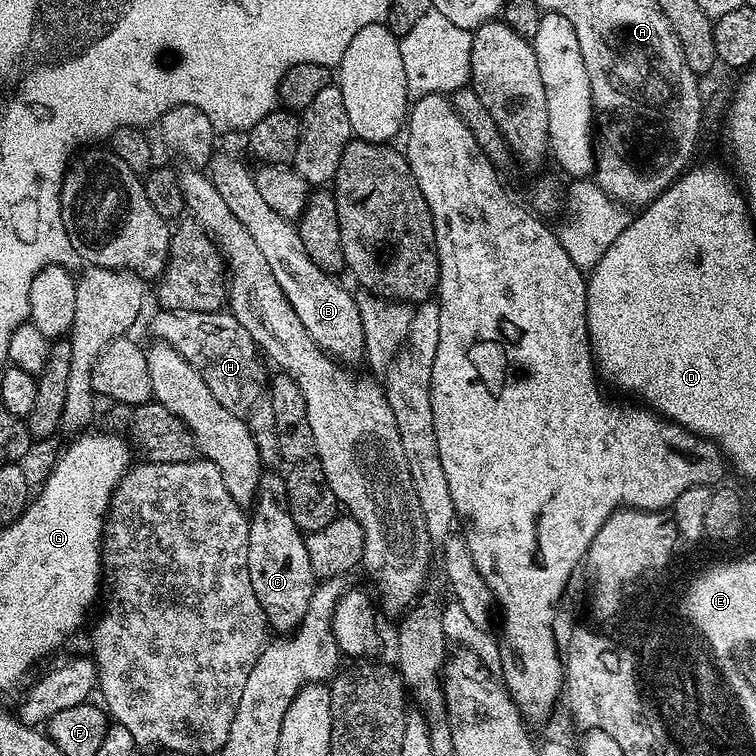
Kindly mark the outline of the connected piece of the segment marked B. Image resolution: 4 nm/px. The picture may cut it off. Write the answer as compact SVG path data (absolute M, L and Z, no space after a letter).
M216 154L206 166L206 175L211 180L214 190L218 190L218 194L222 194L226 206L230 206L230 214L234 214L234 218L238 218L238 222L242 222L242 226L246 226L246 230L250 230L250 238L254 238L254 242L258 242L258 250L262 250L266 262L270 262L270 274L274 274L274 282L278 282L278 286L282 288L282 294L286 296L294 314L298 316L298 322L302 322L302 326L306 328L317 347L321 351L327 352L333 360L341 365L352 366L348 364L361 363L364 360L364 335L362 334L362 318L356 305L355 295L351 291L348 293L336 281L339 279L335 275L321 270L310 258L310 254L306 254L306 246L302 246L302 238L297 225L293 221L287 220L282 214L270 210L270 205L263 200L262 194L258 194L258 186L254 186L253 169L251 167L248 169L236 156Z

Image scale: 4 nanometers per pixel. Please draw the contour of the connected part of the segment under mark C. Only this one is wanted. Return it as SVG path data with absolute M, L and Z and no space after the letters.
M265 471L260 477L260 485L256 491L254 507L251 509L248 521L248 573L250 586L254 590L254 601L260 604L263 619L268 621L269 629L276 634L289 634L296 631L303 622L311 595L318 585L318 578L310 566L310 554L306 554L305 533L300 531L294 518L288 513L286 503L286 486L284 476Z

